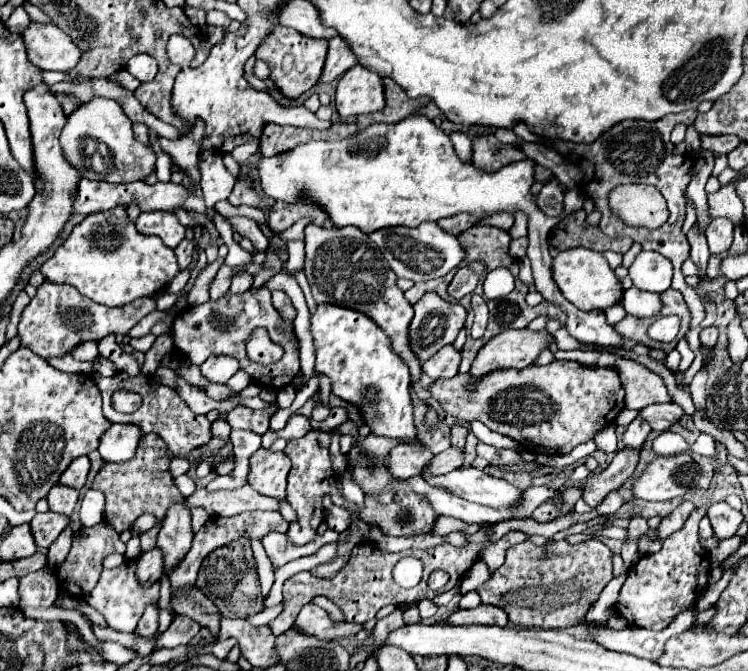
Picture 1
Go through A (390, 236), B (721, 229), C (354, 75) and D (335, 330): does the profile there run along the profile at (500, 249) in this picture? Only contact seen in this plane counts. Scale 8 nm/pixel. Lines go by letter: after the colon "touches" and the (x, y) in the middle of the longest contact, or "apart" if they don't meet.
A: touches (461, 244)
B: apart
C: apart
D: apart

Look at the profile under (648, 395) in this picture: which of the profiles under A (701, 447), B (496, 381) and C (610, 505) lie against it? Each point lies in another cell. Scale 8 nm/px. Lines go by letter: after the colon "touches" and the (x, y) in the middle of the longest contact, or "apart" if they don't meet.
A: apart
B: touches (600, 367)
C: apart

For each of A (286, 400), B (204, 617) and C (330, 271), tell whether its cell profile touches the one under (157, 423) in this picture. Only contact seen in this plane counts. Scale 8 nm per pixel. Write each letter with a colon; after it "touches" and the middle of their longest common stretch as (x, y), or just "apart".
A: apart
B: apart
C: apart

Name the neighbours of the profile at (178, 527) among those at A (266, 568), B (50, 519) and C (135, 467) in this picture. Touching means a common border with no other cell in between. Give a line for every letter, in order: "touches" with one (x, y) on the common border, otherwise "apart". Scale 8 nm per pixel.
A: apart
B: apart
C: touches (167, 509)

